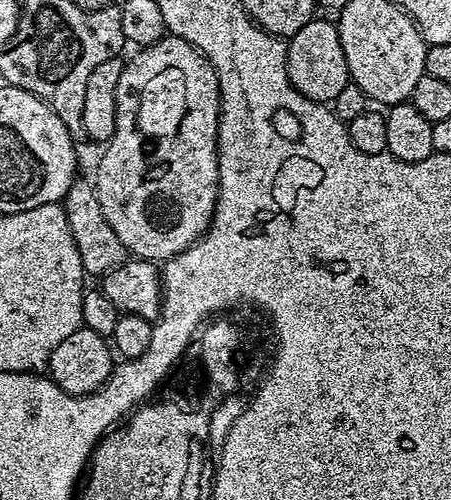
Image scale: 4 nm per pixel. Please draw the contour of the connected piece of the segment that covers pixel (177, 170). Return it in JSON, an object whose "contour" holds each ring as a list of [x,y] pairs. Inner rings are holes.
{"contour":[[[166,36],[160,38],[153,46],[143,46],[136,51],[133,59],[125,62],[123,72],[119,76],[119,88],[115,88],[115,104],[117,105],[117,119],[115,132],[104,143],[101,154],[101,163],[97,166],[97,182],[95,189],[99,208],[103,208],[103,216],[107,216],[107,224],[123,240],[126,251],[134,258],[145,258],[149,262],[168,260],[183,252],[205,235],[209,229],[209,222],[213,218],[213,209],[217,203],[217,181],[219,168],[217,167],[217,129],[219,128],[219,112],[221,111],[221,93],[219,80],[215,76],[215,68],[203,55],[197,51],[187,40]],[[129,110],[137,110],[137,123],[132,126],[133,118]]]}

